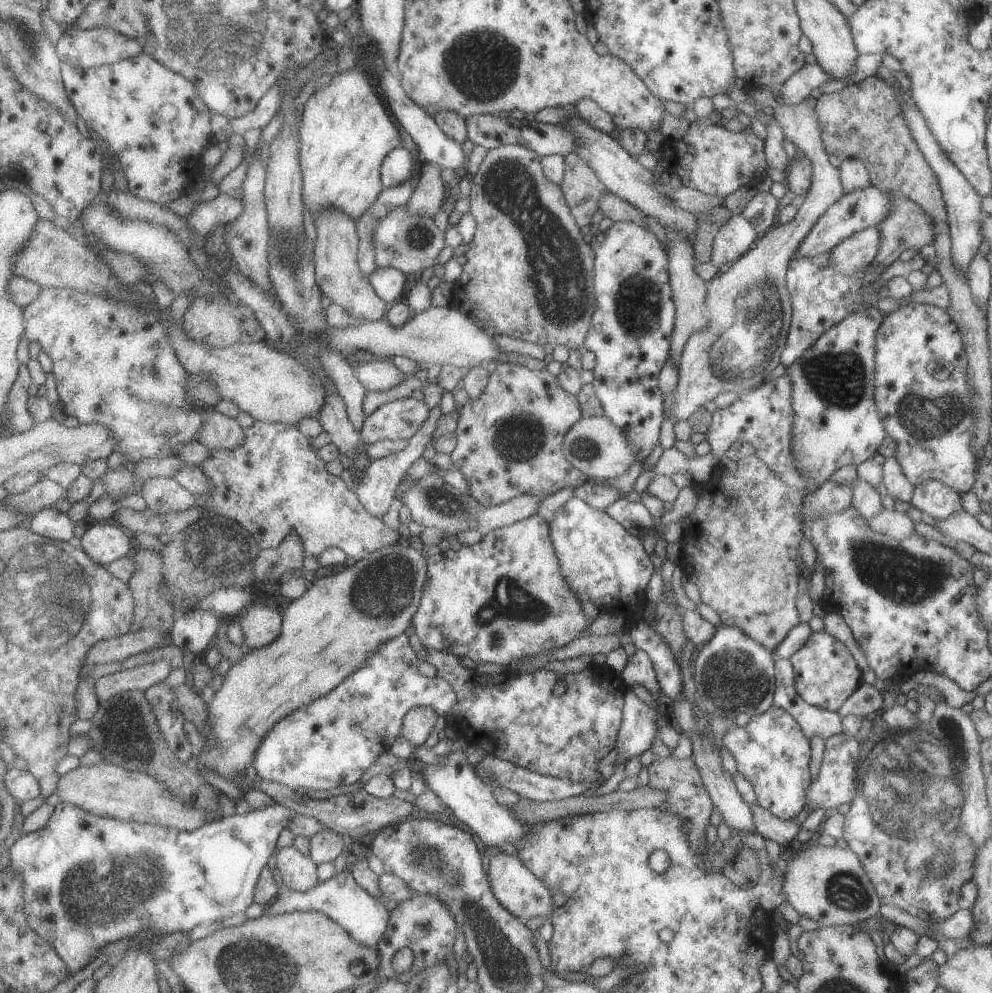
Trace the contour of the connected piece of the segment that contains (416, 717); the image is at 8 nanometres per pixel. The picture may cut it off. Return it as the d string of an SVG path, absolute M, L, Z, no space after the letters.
M423 705L413 710L406 716L403 736L413 746L425 746L435 732L440 714L433 708Z

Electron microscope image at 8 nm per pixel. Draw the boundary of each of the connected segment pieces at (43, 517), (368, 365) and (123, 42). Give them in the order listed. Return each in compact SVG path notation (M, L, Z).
M52 507L45 509L34 516L31 525L37 534L44 534L60 542L70 542L70 544L76 542L77 523L70 517L70 514L60 509Z
M374 358L371 362L362 362L355 364L355 372L360 381L365 384L369 391L384 391L397 387L402 384L405 374L390 359Z
M78 24L67 33L64 31L62 38L57 44L59 56L64 64L70 63L74 67L90 69L108 64L117 64L124 60L135 58L145 52L142 44L135 39L129 38L111 27L97 27L94 29L82 29Z

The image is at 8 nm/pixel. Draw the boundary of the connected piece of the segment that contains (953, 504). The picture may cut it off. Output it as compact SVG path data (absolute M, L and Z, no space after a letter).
M931 479L915 486L911 506L934 519L946 519L963 510L962 496L941 481Z

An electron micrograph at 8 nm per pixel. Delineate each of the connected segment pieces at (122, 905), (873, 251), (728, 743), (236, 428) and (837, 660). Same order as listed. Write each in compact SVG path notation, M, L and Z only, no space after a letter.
M63 801L59 804L57 804L54 813L52 814L48 824L38 830L37 832L30 833L30 834L23 834L16 842L16 844L11 848L11 861L12 864L9 870L12 873L15 873L16 875L19 875L20 877L23 876L23 882L25 887L25 898L26 898L26 913L29 917L29 924L44 938L45 940L48 940L48 942L52 943L54 947L57 948L58 953L62 956L62 958L67 960L67 963L70 966L71 974L76 975L77 972L80 972L80 970L84 970L86 966L91 964L100 954L101 948L104 948L104 946L118 942L120 940L124 940L125 938L132 938L140 937L141 932L146 929L151 929L154 931L158 936L160 935L168 935L171 933L178 933L179 931L183 931L184 933L190 932L193 929L196 929L197 927L200 927L202 924L215 924L216 922L220 923L223 922L225 919L234 917L235 915L246 913L246 910L256 903L257 898L257 887L258 884L261 882L262 874L264 873L264 870L268 867L268 864L270 864L270 860L272 860L272 856L274 854L277 854L278 852L278 840L280 840L280 834L284 832L285 828L289 828L289 825L294 821L295 814L298 814L298 812L295 812L293 809L290 809L286 804L282 805L281 803L276 803L274 806L270 806L268 808L263 809L254 809L252 813L246 814L246 815L235 815L235 816L224 816L224 818L218 818L218 820L213 821L212 823L206 824L203 828L194 830L194 831L182 831L176 828L169 828L169 827L162 827L161 825L154 825L152 823L138 823L138 822L126 822L122 821L116 818L111 817L102 817L93 813L90 813L89 811L86 811L84 808L81 808L80 806L75 806L71 803L64 803Z
M878 227L856 232L830 252L832 267L844 276L857 273L874 261L880 244L881 235Z
M772 706L763 714L752 717L744 727L734 725L724 734L722 745L734 757L739 774L753 787L757 804L782 821L796 820L800 812L807 808L807 789L813 782L809 765L811 764L811 745L802 728L790 714L781 707Z
M216 407L208 412L207 424L200 441L213 452L237 450L247 442L247 433L238 419L232 419Z
M824 630L810 634L806 644L789 660L795 673L798 695L807 704L817 705L826 711L837 712L863 682L863 674L846 644Z

